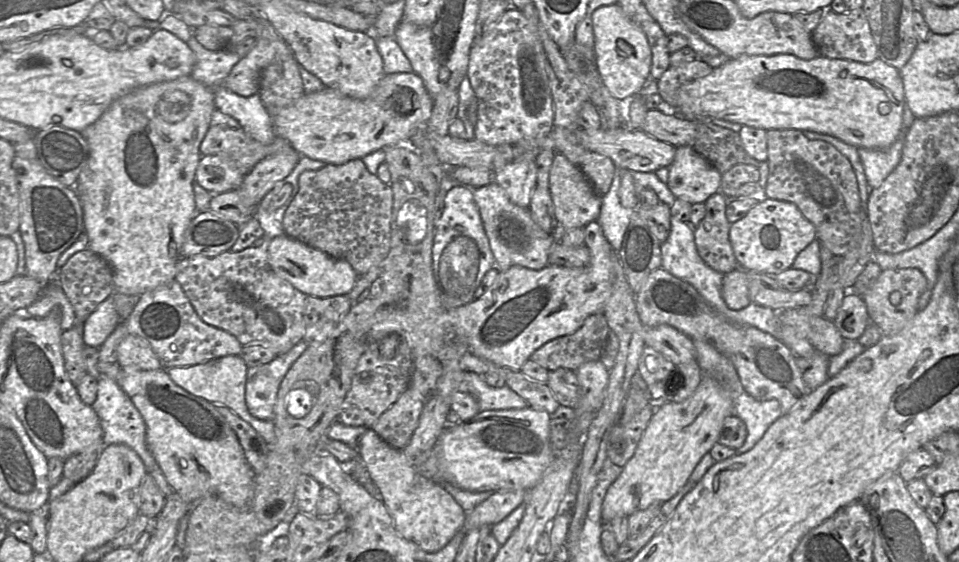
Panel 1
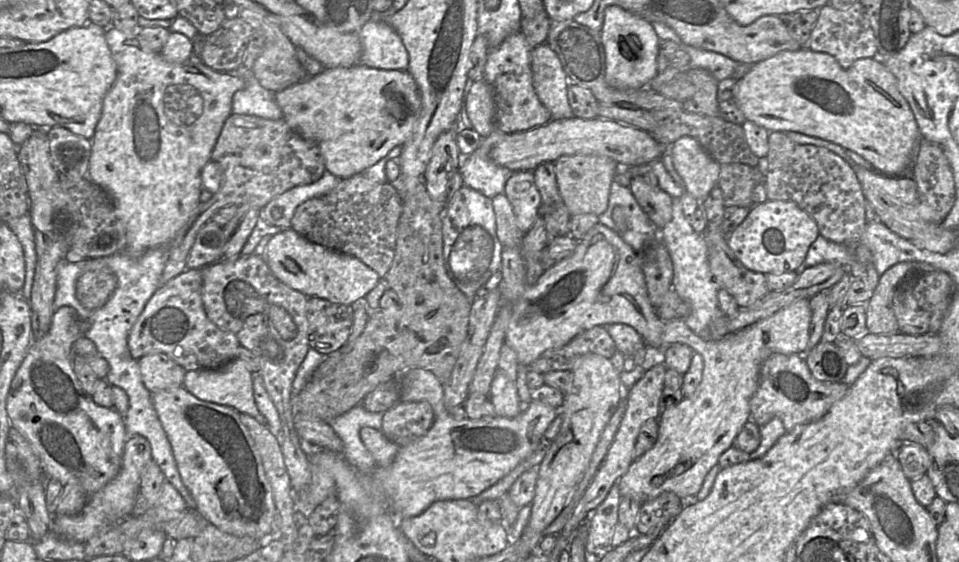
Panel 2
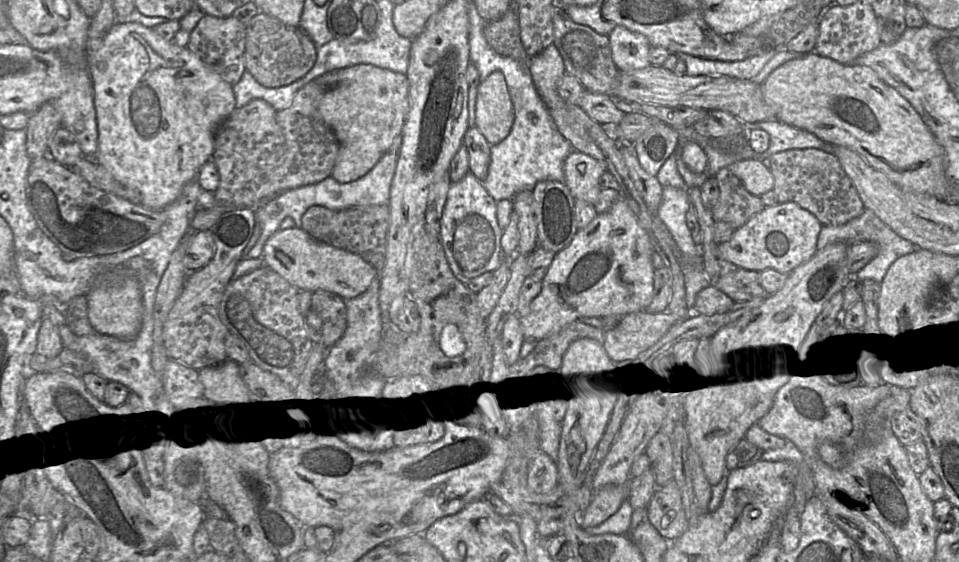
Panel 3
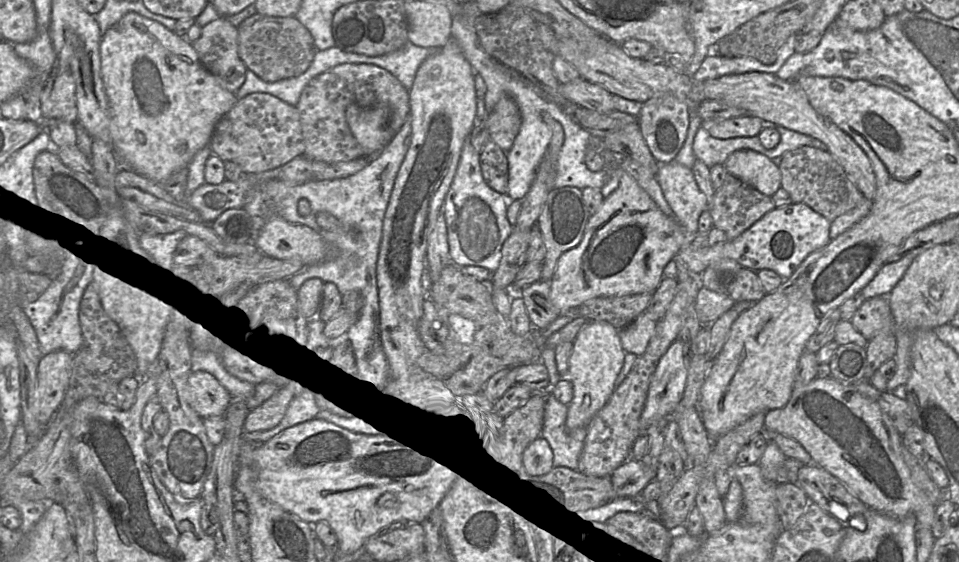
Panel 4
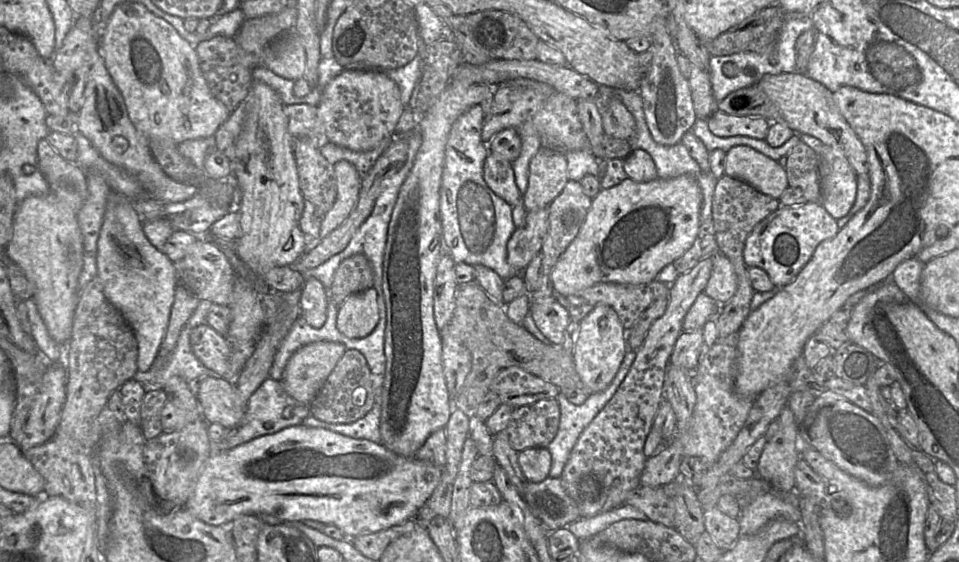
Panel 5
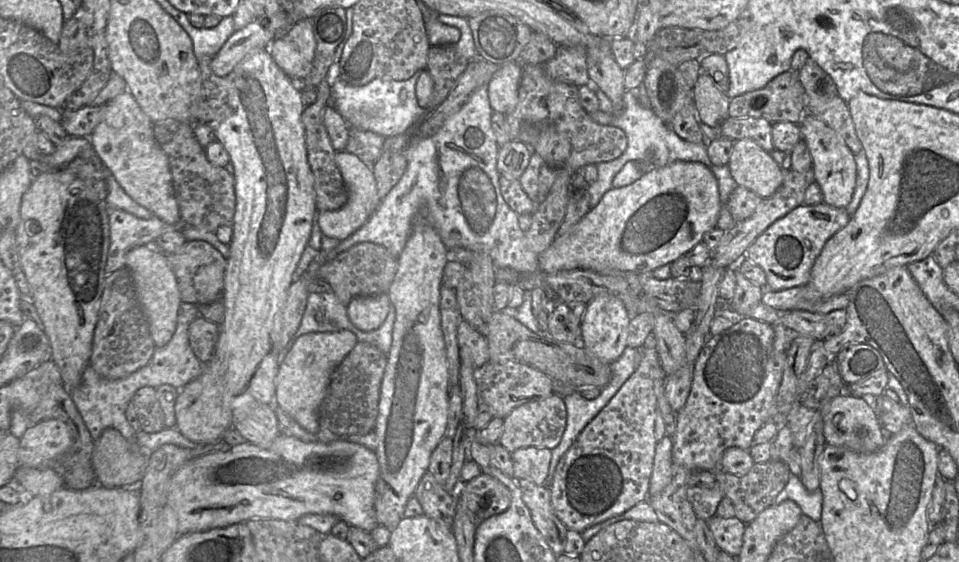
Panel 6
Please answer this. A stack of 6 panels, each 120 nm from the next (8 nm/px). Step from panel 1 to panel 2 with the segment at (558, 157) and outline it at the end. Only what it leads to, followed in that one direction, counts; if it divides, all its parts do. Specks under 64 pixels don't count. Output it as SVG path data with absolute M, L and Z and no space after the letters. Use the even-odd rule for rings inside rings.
M576 154L564 155L554 165L559 193L572 216L586 213L600 216L606 211L617 162L605 156Z

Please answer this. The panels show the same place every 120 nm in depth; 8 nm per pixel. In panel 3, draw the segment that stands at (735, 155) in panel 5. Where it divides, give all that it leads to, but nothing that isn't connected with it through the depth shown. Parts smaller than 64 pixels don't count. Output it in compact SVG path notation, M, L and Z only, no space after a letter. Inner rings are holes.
M755 159L739 160L730 164L729 169L743 183L744 187L753 195L762 194L773 189L774 177L770 169Z

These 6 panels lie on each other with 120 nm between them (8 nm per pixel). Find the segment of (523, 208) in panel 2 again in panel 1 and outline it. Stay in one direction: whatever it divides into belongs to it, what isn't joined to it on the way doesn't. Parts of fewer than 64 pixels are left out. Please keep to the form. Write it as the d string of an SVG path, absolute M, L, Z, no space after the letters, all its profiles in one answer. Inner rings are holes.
M535 159L516 160L494 169L494 181L516 205L529 208L532 193L537 186Z

